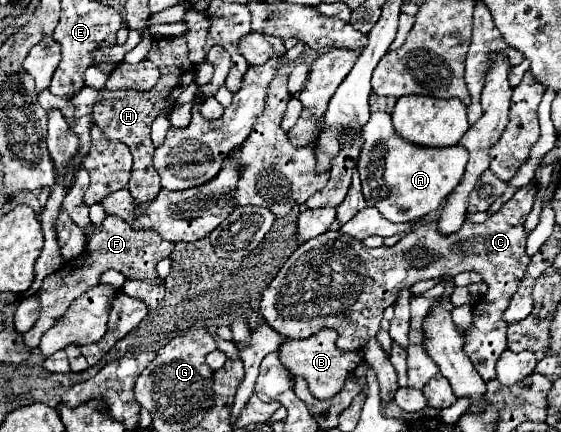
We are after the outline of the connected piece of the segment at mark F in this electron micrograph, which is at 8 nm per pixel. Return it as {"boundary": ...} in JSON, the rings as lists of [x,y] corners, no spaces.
{"boundary":[[[107,216],[103,222],[103,228],[97,230],[95,226],[91,226],[93,232],[87,236],[87,246],[85,252],[67,262],[59,272],[53,272],[51,276],[45,278],[41,290],[39,290],[39,302],[41,302],[41,314],[39,320],[35,322],[35,326],[23,334],[25,344],[29,348],[37,348],[41,342],[41,336],[59,320],[65,316],[65,310],[69,310],[69,304],[79,298],[89,286],[99,284],[99,274],[107,268],[115,268],[119,272],[125,274],[125,278],[145,278],[145,282],[163,282],[163,278],[157,276],[155,268],[163,258],[169,258],[169,254],[173,252],[175,244],[167,242],[163,238],[159,238],[153,230],[147,232],[137,232],[133,230],[125,220],[121,220],[119,216]]]}

